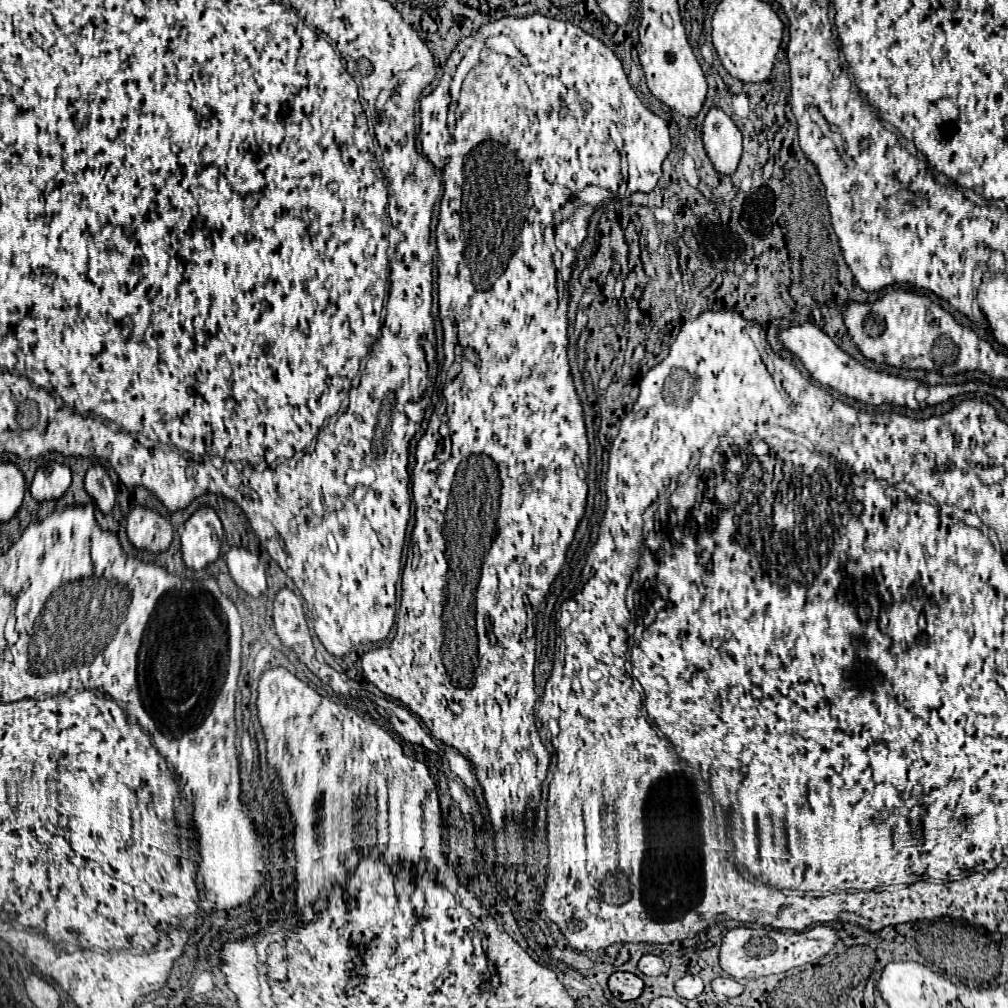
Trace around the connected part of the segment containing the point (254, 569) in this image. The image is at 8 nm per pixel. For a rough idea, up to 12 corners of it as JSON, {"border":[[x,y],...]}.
{"border":[[243,547],[225,555],[237,587],[259,597],[265,593],[265,569]]}

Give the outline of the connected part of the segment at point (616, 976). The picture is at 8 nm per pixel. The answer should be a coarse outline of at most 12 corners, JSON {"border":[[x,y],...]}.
{"border":[[617,971],[609,977],[609,991],[621,1001],[641,995],[643,981]]}

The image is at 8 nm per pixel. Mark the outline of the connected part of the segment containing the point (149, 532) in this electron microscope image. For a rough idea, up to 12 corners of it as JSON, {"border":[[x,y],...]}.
{"border":[[133,507],[127,537],[137,549],[161,553],[171,523],[153,509]]}

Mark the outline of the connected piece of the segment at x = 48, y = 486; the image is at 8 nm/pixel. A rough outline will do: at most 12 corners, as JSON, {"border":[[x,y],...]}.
{"border":[[63,463],[39,467],[31,495],[37,501],[59,499],[71,485]]}

